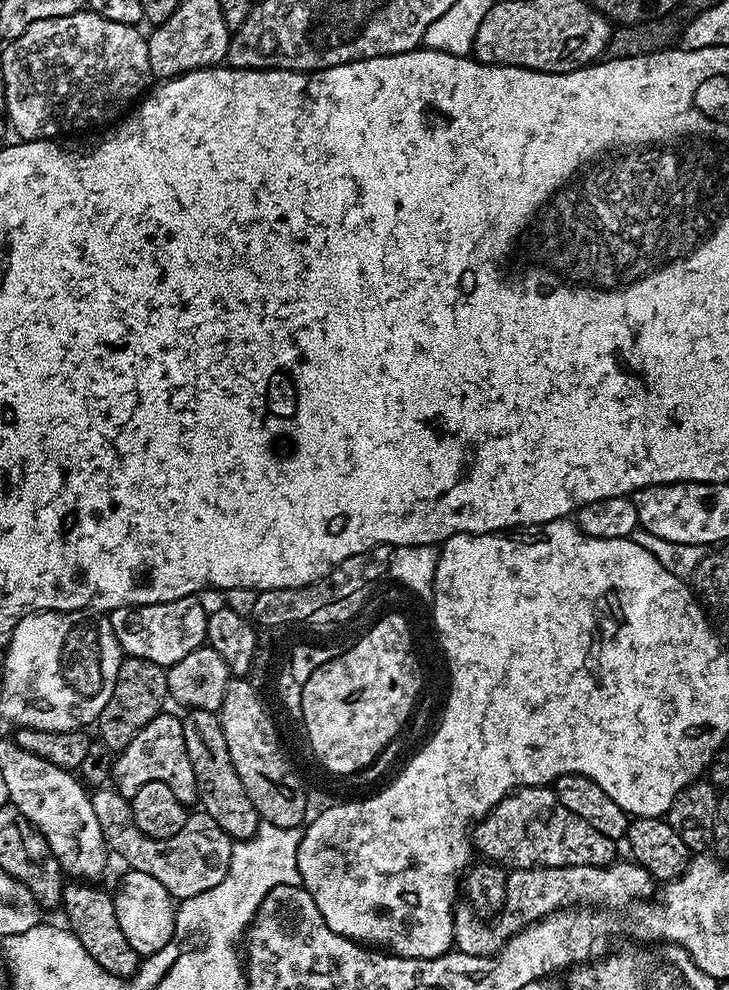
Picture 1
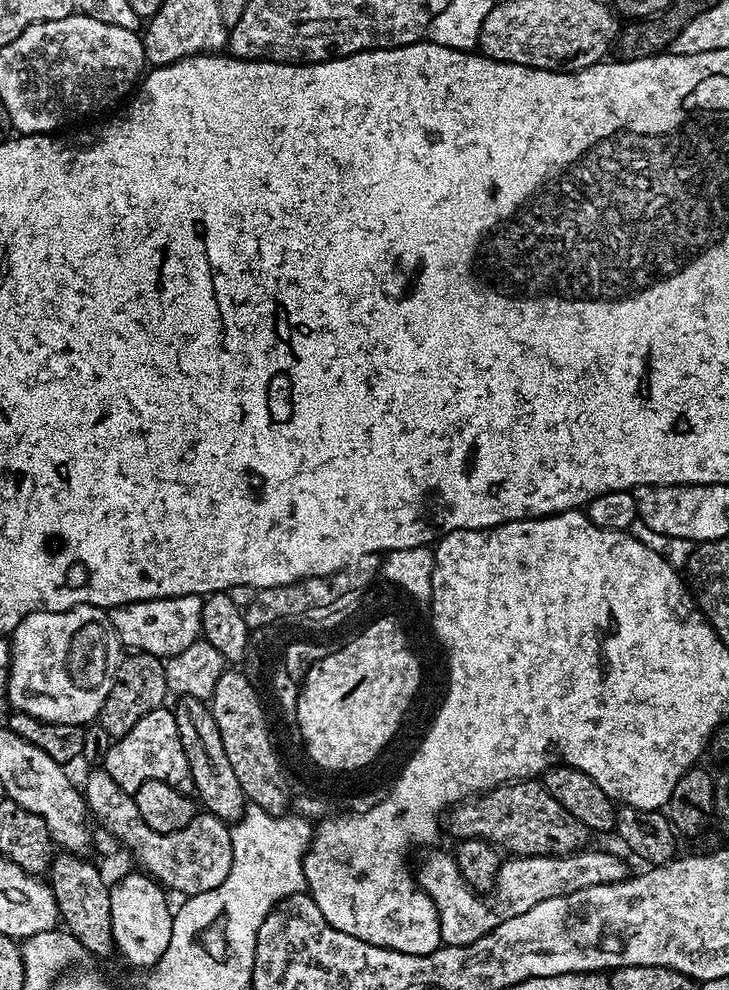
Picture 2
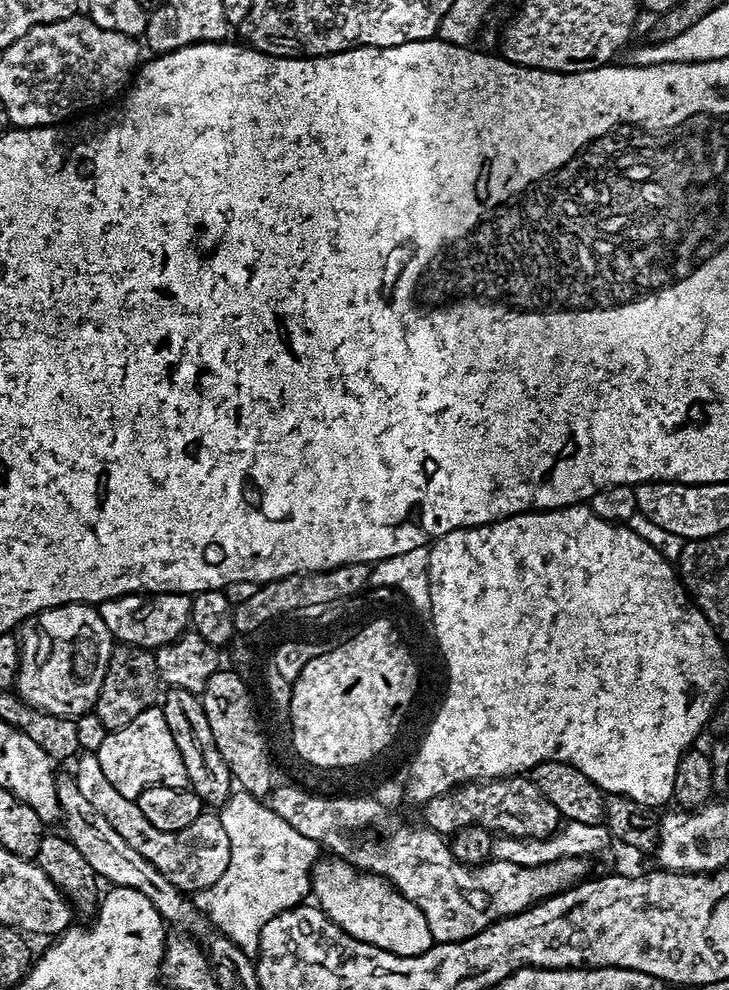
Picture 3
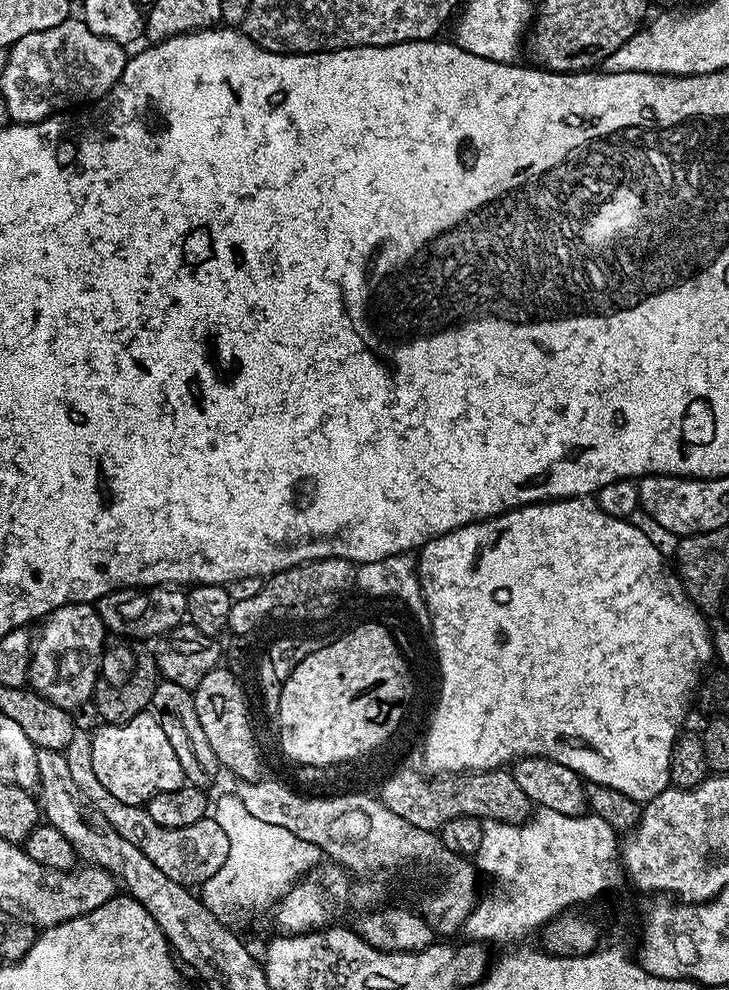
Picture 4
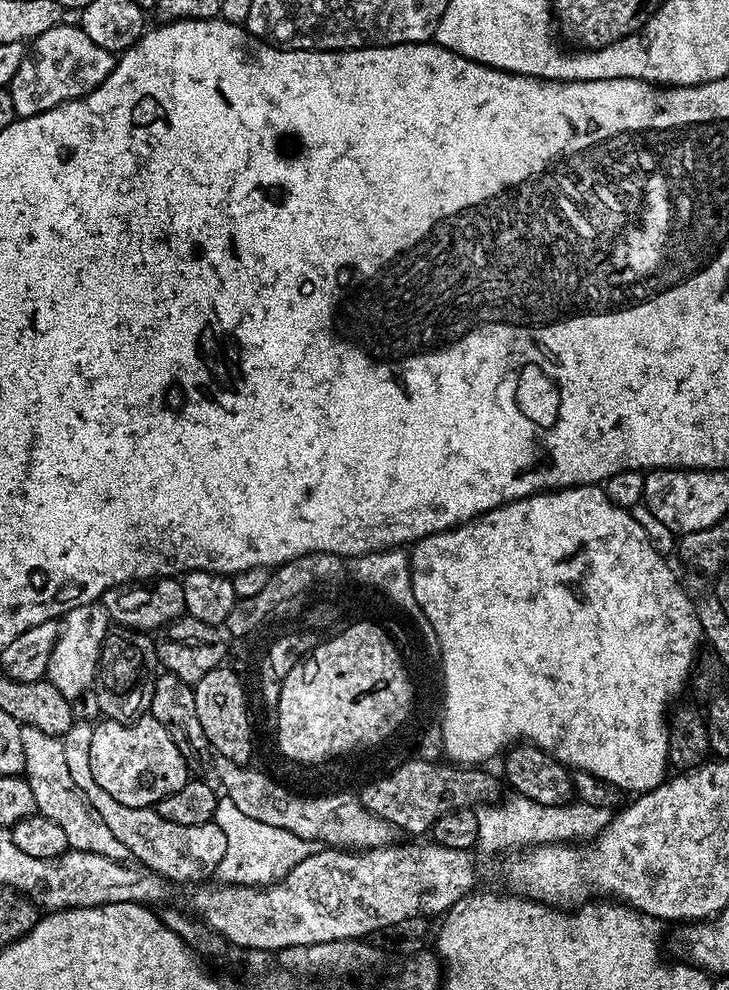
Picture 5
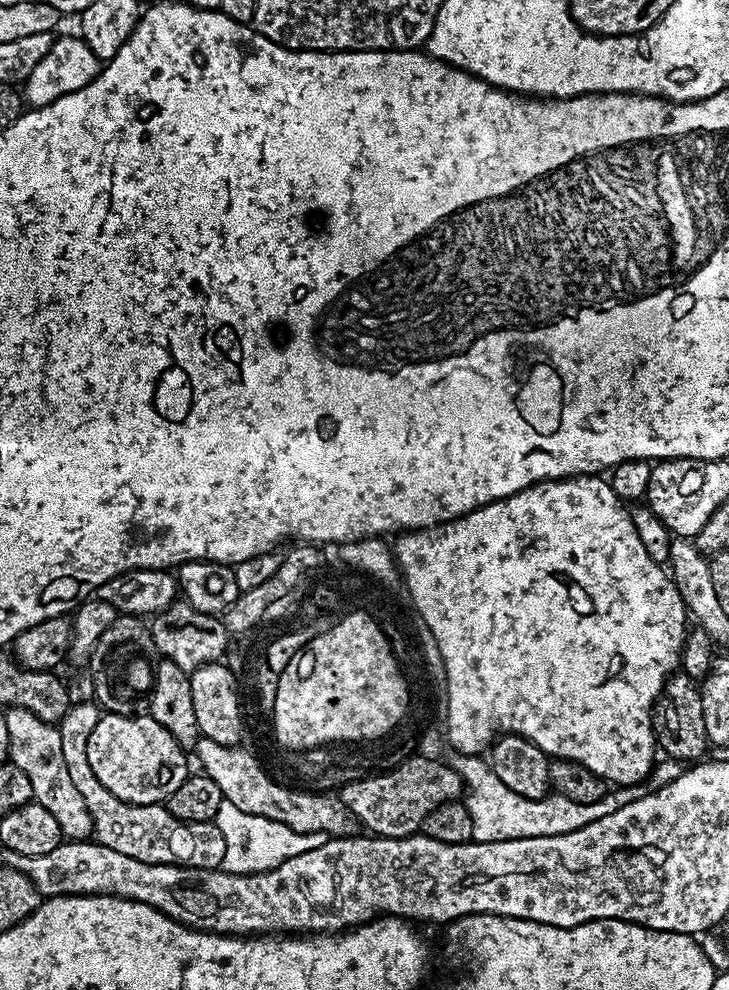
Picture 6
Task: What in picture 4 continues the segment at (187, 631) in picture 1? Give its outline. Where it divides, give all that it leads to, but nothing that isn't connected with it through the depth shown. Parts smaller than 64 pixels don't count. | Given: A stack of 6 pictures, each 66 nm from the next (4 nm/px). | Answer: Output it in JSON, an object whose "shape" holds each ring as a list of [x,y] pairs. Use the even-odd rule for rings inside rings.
{"shape":[[[161,586],[158,588],[119,588],[95,601],[95,608],[107,631],[116,638],[129,641],[155,641],[179,624],[185,623],[188,614],[187,595],[179,587]]]}

